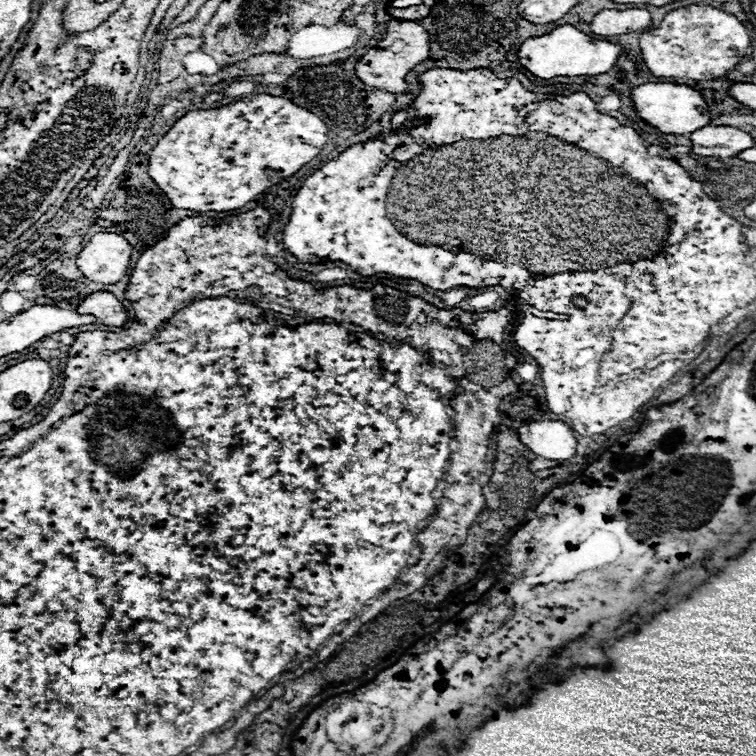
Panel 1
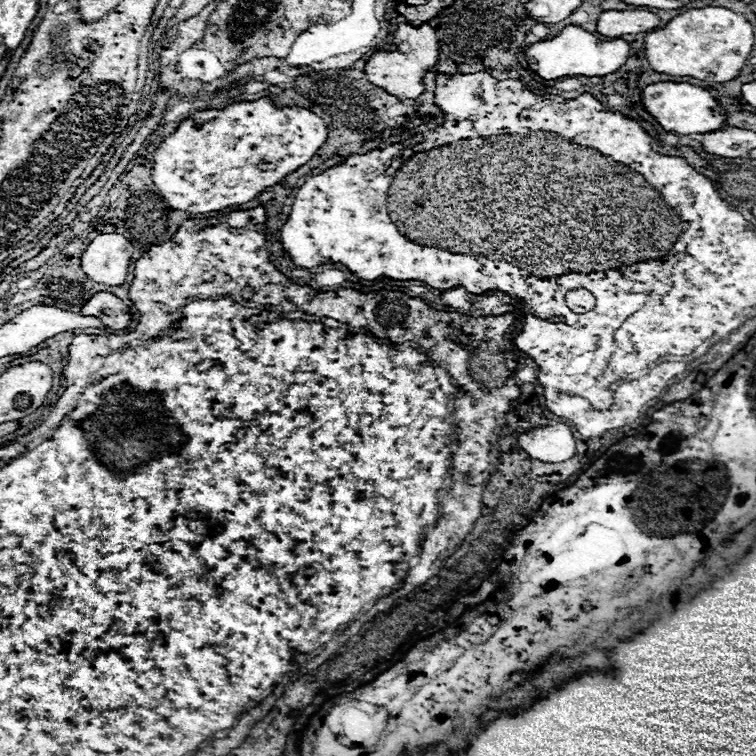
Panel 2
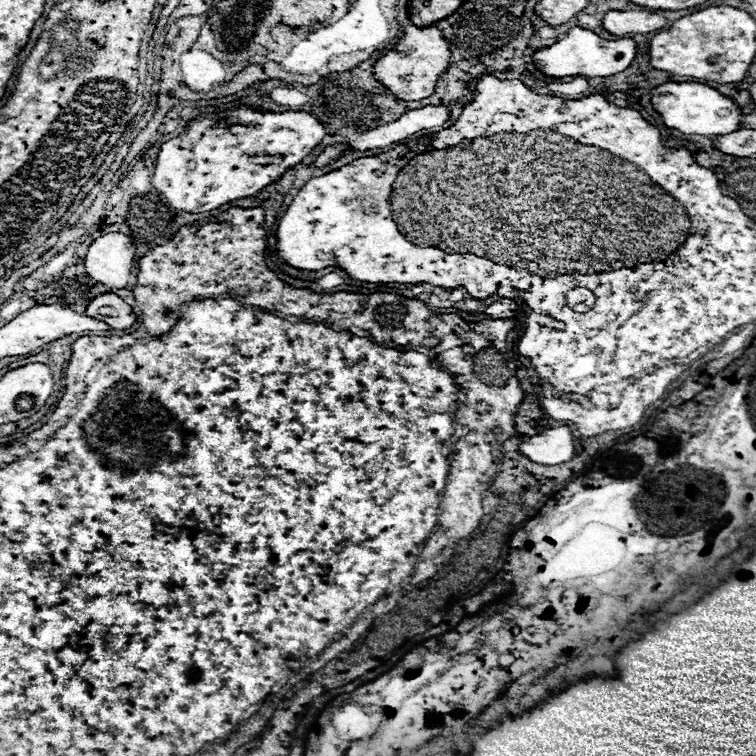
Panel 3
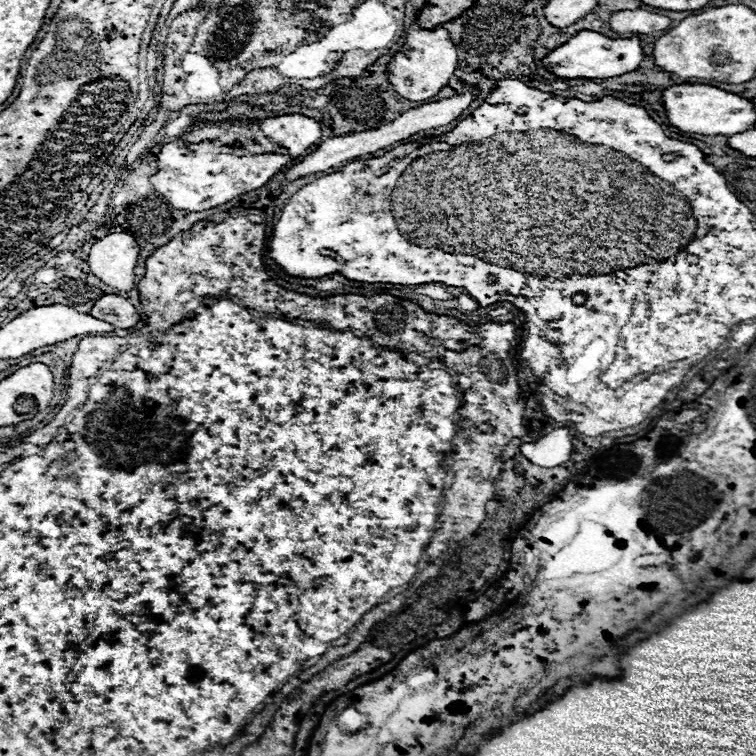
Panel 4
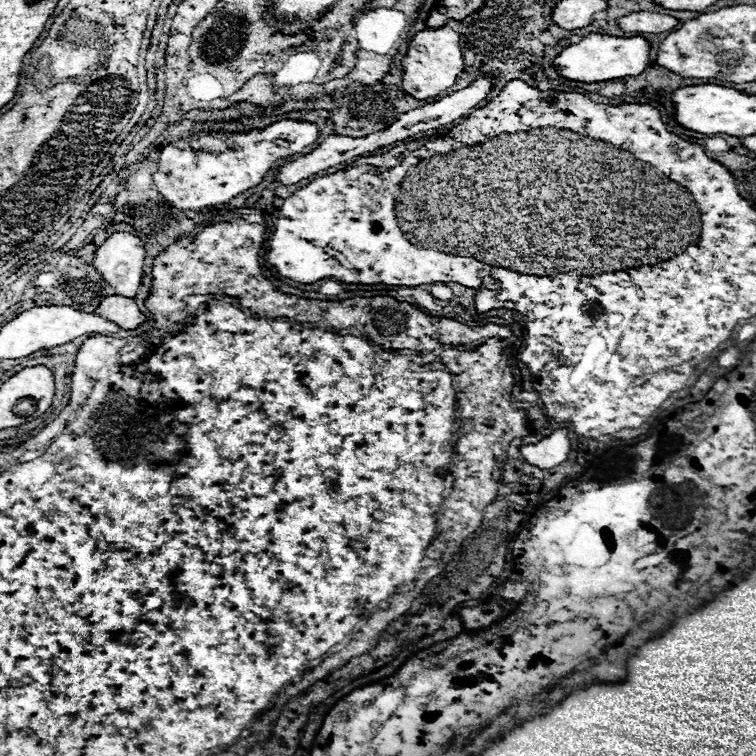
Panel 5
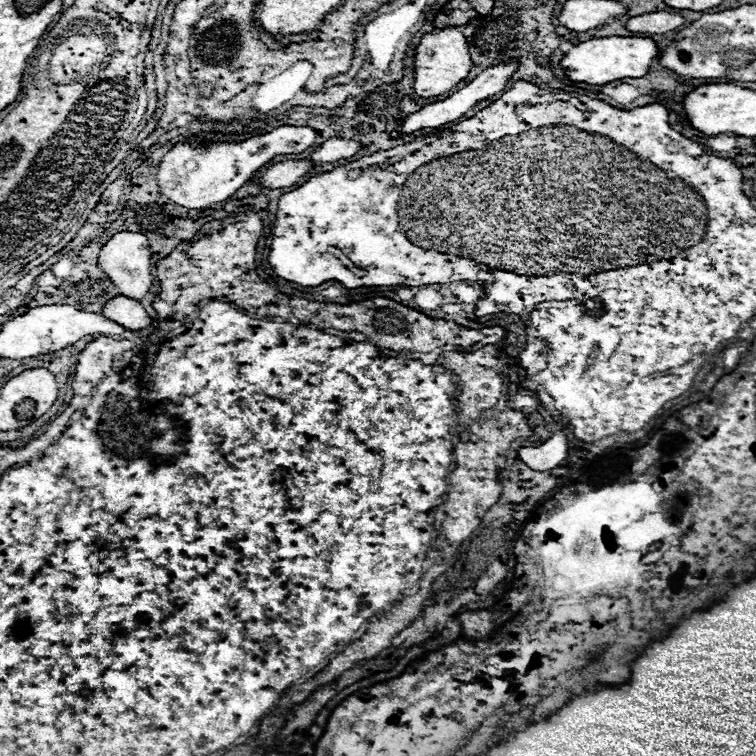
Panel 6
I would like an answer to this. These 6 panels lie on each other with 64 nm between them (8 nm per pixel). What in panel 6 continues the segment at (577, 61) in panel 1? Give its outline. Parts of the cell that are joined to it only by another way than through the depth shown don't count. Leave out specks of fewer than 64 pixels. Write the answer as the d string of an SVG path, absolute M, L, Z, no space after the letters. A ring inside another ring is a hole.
M606 36L606 38L590 38L580 42L560 60L562 70L574 82L586 84L608 84L622 78L640 78L650 70L650 62L658 54L656 44L650 38L624 38L624 36Z

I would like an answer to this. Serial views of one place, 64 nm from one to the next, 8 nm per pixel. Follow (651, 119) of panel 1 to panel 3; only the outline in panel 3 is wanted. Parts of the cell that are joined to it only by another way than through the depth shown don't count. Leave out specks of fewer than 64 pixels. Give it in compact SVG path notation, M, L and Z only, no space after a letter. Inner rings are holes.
M664 82L652 90L652 108L662 116L668 128L680 130L682 134L702 134L702 136L720 136L738 130L740 126L740 110L736 104L722 96L718 90L696 84L696 82Z

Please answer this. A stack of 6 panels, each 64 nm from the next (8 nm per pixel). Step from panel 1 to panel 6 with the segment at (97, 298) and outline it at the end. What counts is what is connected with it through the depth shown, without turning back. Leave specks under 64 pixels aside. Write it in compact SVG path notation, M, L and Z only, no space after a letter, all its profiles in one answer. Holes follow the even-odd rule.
M116 296L104 304L102 316L108 316L108 320L116 320L126 330L142 330L152 324L152 318L144 312L138 300Z

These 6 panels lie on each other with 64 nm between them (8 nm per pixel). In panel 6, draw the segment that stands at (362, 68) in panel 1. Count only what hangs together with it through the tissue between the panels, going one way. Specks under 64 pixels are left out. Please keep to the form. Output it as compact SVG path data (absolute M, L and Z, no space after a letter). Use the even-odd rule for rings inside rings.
M452 26L430 32L430 34L426 32L414 50L412 62L414 62L412 88L420 98L432 98L432 96L446 94L450 88L454 88L458 82L462 82L472 68L472 62L468 56L468 42L462 36L462 32L458 28L452 28Z

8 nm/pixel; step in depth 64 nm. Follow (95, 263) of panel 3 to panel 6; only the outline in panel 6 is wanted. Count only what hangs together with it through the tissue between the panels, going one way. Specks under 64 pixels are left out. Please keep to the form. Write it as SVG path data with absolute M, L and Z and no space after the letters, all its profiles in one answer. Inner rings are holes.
M118 232L114 234L100 250L98 254L98 266L102 272L108 274L108 278L114 282L114 286L120 290L122 296L128 296L132 300L142 300L142 296L150 290L152 274L150 274L150 248L144 234L138 232Z

